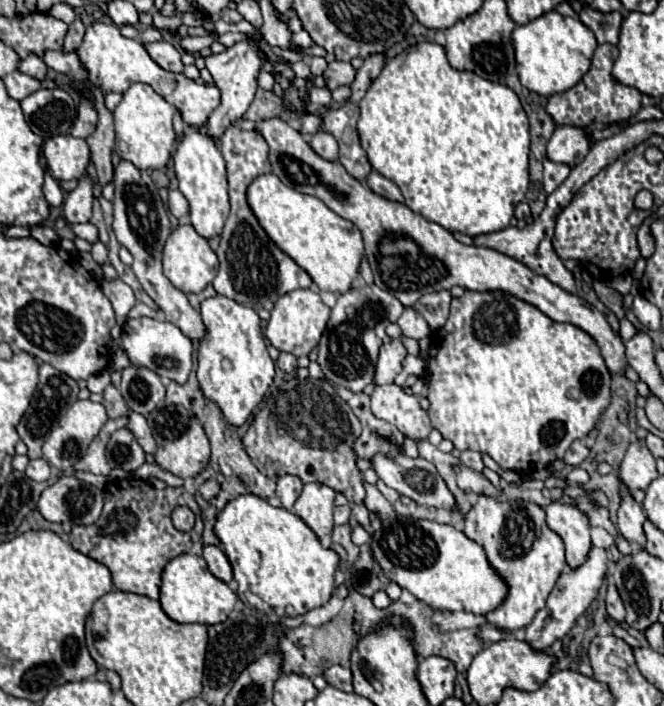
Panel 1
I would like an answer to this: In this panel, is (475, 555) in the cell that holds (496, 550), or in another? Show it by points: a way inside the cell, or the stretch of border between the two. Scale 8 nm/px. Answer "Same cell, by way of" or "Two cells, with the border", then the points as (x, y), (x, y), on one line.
Two cells, with the border (461, 528), (466, 537), (475, 541), (478, 545), (482, 545), (486, 550), (488, 561), (504, 577), (508, 588)

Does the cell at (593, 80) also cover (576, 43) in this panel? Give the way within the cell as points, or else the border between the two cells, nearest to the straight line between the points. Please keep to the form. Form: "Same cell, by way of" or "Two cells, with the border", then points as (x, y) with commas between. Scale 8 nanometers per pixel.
Two cells, with the border (549, 98), (552, 95), (568, 91), (568, 89), (571, 89), (580, 82), (580, 79), (590, 70), (595, 50), (599, 44)

